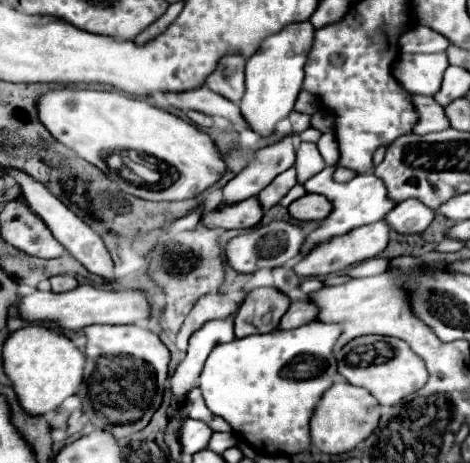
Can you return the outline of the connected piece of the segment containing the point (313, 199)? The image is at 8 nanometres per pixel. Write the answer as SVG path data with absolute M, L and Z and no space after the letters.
M305 194L289 206L295 220L323 220L331 214L331 202L321 194Z

